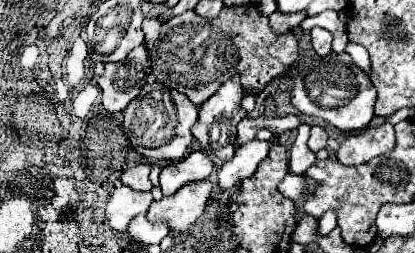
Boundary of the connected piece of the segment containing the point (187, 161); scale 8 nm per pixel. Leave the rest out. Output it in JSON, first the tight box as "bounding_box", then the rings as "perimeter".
{"bounding_box":[160,152,214,196],"perimeter":[[[190,152],[180,162],[174,162],[160,172],[160,188],[163,196],[174,194],[188,182],[204,180],[212,174],[214,164],[204,152]]]}

